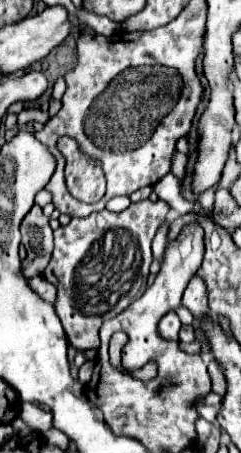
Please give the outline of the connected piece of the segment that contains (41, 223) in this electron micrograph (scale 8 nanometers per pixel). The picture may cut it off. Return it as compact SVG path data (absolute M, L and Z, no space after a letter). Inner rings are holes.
M35 204L23 218L21 234L21 244L27 248L27 258L23 260L23 276L29 280L33 276L43 274L53 252L53 230L41 206Z

